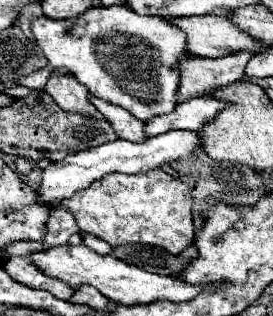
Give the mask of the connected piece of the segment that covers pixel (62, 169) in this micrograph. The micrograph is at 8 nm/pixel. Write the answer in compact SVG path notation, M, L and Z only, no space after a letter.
M168 131L164 135L156 135L150 137L142 143L130 143L126 139L116 139L114 143L104 143L100 147L94 149L86 149L82 153L76 155L68 155L62 163L50 163L44 171L42 171L42 181L40 181L40 189L38 193L38 203L44 205L56 205L62 199L72 197L76 191L86 189L92 181L98 181L100 177L108 175L108 173L146 173L148 169L156 169L164 163L174 163L176 159L188 157L192 155L192 151L200 145L200 137L198 133L192 131Z

